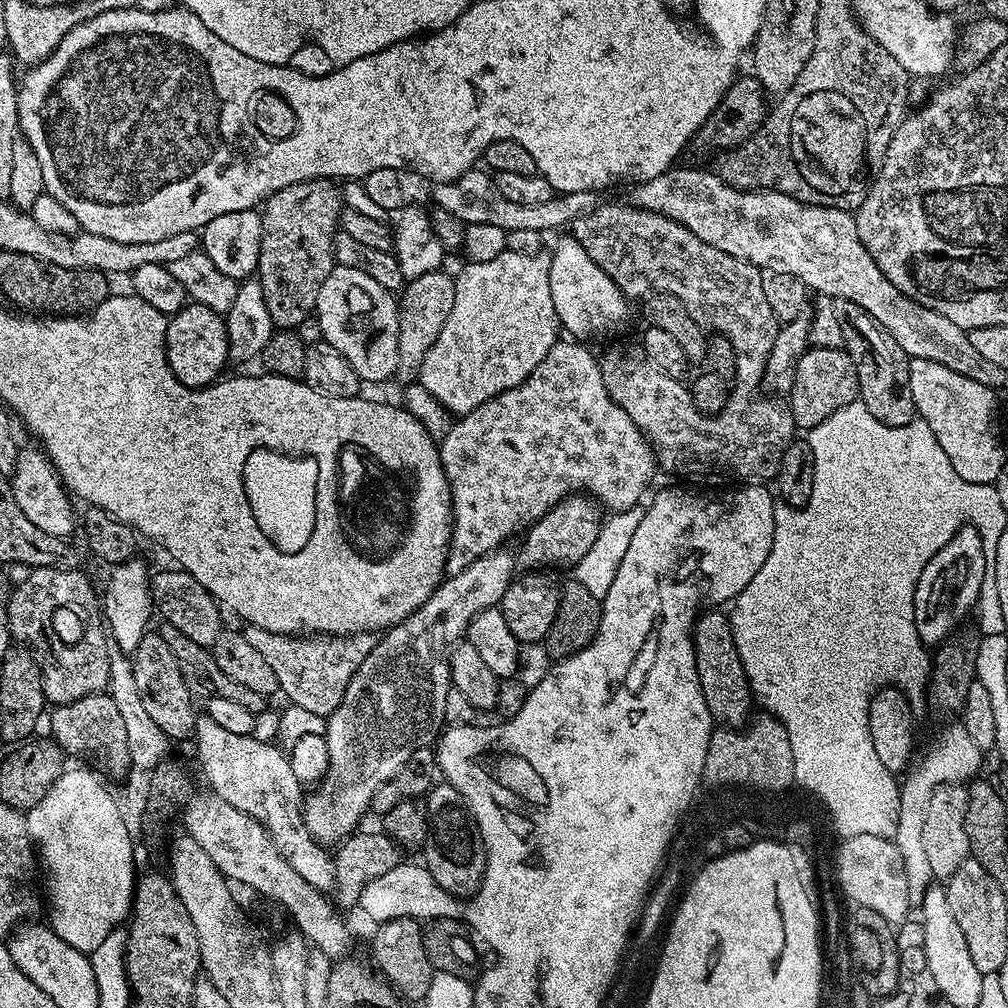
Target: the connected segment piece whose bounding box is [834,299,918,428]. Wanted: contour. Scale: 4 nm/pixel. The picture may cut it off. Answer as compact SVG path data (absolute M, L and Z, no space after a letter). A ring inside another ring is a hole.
M834 299L834 315L838 317L838 327L842 329L843 349L850 354L854 370L858 370L859 403L866 406L869 417L891 428L906 426L917 419L914 394L910 394L910 358L900 349L898 342L894 342L894 338L876 323L874 317L854 302Z

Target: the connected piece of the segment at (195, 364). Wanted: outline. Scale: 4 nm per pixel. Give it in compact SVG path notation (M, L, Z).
M188 302L170 316L166 330L166 358L172 375L187 388L207 388L221 379L224 363L229 363L228 325L219 312Z

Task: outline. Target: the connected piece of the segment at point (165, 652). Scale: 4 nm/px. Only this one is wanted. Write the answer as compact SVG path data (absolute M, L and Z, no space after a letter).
M149 630L144 633L142 642L138 642L135 652L131 653L132 669L134 670L134 682L138 682L138 694L142 694L142 703L146 705L146 714L152 716L152 720L168 736L169 741L184 740L193 735L196 730L196 717L198 709L195 708L192 691L186 686L186 678L182 678L182 670L178 666L178 658L174 658L170 646L160 637L159 631Z

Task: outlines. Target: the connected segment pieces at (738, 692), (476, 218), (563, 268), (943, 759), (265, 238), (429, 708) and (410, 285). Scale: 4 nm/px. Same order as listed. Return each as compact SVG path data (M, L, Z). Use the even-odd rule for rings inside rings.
M704 610L692 625L692 648L696 652L698 686L702 686L702 698L710 710L713 721L725 728L743 728L753 715L754 697L748 685L742 658L738 658L738 646L734 646L732 622L720 610Z
M479 170L464 172L457 180L436 184L433 187L431 203L442 210L450 210L450 214L454 214L454 218L461 220L465 226L485 224L498 226L507 233L516 230L534 230L543 234L548 234L551 228L567 229L579 216L593 212L598 207L598 196L595 192L553 194L550 202L542 202L542 206L522 206L504 197L502 190L498 190L495 179L487 171L484 172Z
M571 238L558 241L556 249L550 252L548 269L550 298L554 298L554 310L560 319L560 327L569 337L580 342L604 340L627 326L629 297L598 267L594 258L582 250L578 241Z
M954 722L949 728L944 728L937 734L936 741L921 756L919 753L918 759L907 769L903 777L905 780L900 784L898 830L894 839L898 846L898 854L902 856L902 866L906 868L908 889L914 898L923 896L934 880L930 861L926 859L922 847L922 818L926 802L938 785L964 784L969 778L975 777L979 773L976 771L980 768L980 758L982 751L974 744L966 730L959 723Z
M331 179L303 180L269 196L262 205L262 246L256 272L273 325L296 330L316 310L318 290L337 263L334 245L342 211L342 192Z
M501 546L470 562L466 570L451 573L422 607L414 610L414 614L410 614L395 628L387 629L362 666L358 666L338 710L334 710L326 720L330 750L328 773L319 781L315 789L317 792L304 801L304 821L319 844L336 846L353 835L361 827L360 819L369 815L372 799L378 789L409 767L413 763L412 755L419 748L426 747L428 743L429 747L439 737L445 727L446 694L453 687L452 649L465 639L470 622L477 614L499 605L502 594L506 594L517 571L515 555L506 549Z
M447 271L422 274L422 278L414 278L405 283L398 296L400 325L398 326L398 369L399 379L412 382L417 379L420 364L426 358L430 346L434 346L438 334L442 334L442 326L446 326L446 318L450 318L450 310L454 306L455 279L447 276Z

